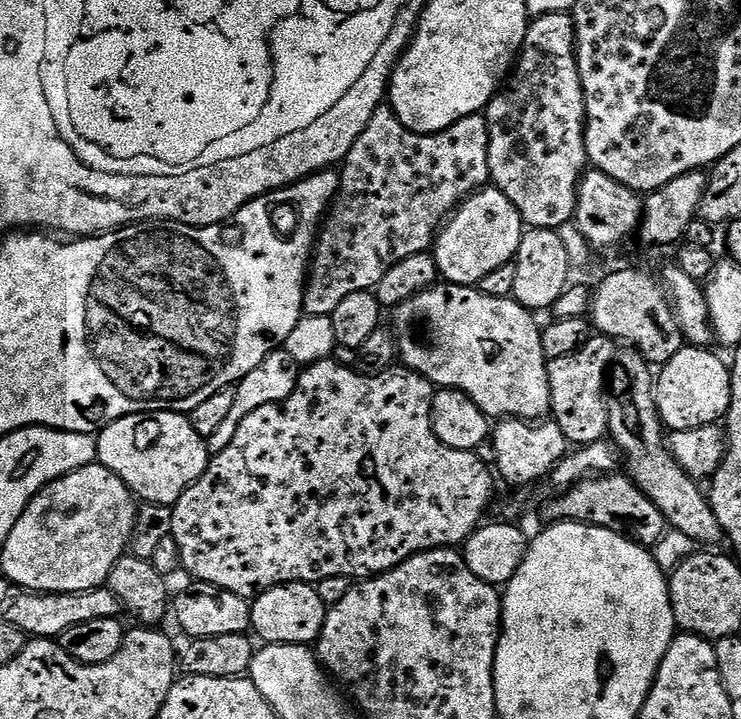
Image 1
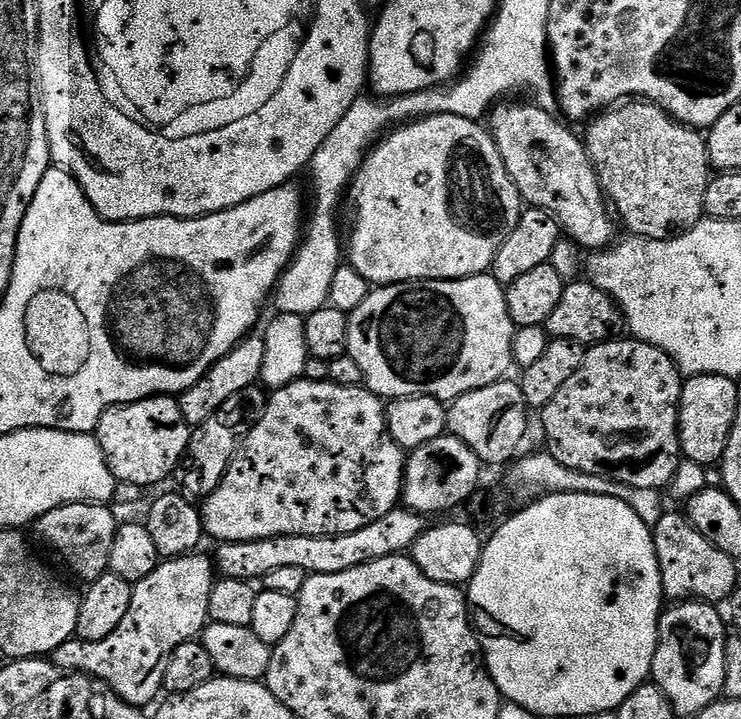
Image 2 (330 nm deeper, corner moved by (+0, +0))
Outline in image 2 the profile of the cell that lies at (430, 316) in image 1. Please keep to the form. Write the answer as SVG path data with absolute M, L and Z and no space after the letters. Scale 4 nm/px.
M490 274L467 276L461 280L411 280L405 284L385 284L373 287L368 293L366 302L362 302L358 310L351 312L348 317L347 355L352 356L354 362L358 362L358 367L364 375L363 387L373 392L375 396L381 398L429 396L435 400L451 402L457 400L462 394L470 394L470 390L482 390L482 386L497 384L499 380L505 379L511 373L508 371L513 371L512 343L516 330L517 327L510 318L505 285L499 284Z

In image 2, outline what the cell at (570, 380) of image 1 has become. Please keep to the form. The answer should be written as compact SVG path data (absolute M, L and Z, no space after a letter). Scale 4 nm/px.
M613 338L604 341L602 344L591 345L585 351L582 366L578 366L578 370L574 370L574 375L562 385L562 390L558 390L558 394L554 394L554 398L550 398L550 402L542 409L544 436L548 439L546 450L554 459L562 462L562 466L566 466L570 470L582 470L586 474L598 474L611 480L617 480L617 482L626 486L638 487L642 490L650 490L651 488L664 490L667 484L675 478L680 464L682 465L680 455L680 389L682 387L682 373L677 368L676 363L665 352L655 348L654 345L635 338L620 339Z

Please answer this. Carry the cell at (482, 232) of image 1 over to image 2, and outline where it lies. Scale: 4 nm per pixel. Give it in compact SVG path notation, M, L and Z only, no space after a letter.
M428 114L425 117L425 120L417 118L412 124L393 127L365 156L364 165L356 173L354 183L350 188L350 196L356 199L356 221L352 224L352 241L349 244L347 241L346 244L346 260L372 286L405 284L411 280L461 280L467 276L483 276L491 269L494 254L498 254L502 242L520 221L522 211L520 192L506 170L502 154L498 154L498 146L492 141L491 131L483 123L458 118L454 114L438 114L437 116Z

